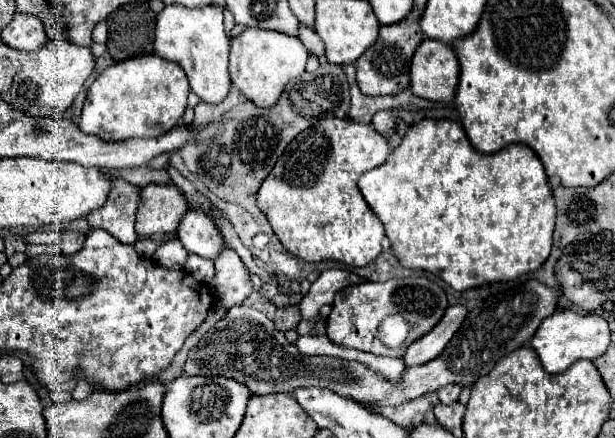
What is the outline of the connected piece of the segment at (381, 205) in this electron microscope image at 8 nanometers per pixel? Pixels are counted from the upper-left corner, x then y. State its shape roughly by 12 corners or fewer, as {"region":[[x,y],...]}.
{"region":[[409,127],[359,189],[399,263],[455,291],[549,257],[523,143]]}

